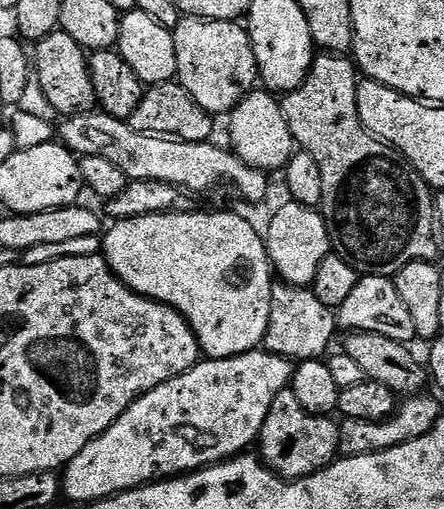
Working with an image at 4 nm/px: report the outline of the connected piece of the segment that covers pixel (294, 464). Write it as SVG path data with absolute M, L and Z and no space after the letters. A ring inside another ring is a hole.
M292 387L282 390L279 398L271 402L271 410L267 410L267 422L263 422L259 437L259 456L265 467L270 468L281 479L292 482L322 472L338 459L340 446L341 429L338 421L303 410Z

